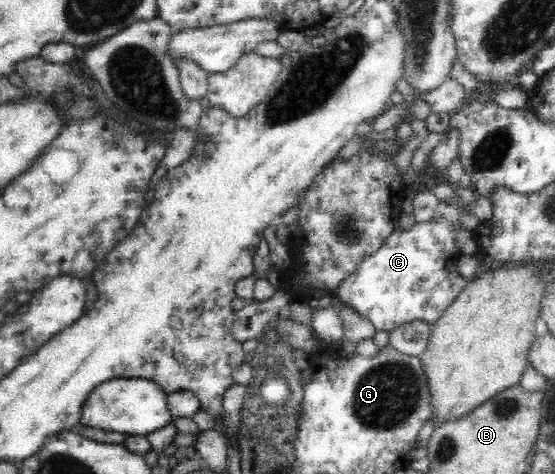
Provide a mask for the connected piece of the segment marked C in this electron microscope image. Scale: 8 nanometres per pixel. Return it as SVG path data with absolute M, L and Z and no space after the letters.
M472 186L468 190L472 190L477 196L470 203L464 204L463 198L459 195L455 199L440 200L434 216L428 222L418 222L410 230L396 228L384 244L376 252L361 260L356 272L338 286L335 295L338 302L365 316L375 326L375 331L385 330L388 333L402 322L412 320L425 320L432 324L437 321L470 281L458 272L456 263L458 256L462 256L463 253L456 247L453 234L459 230L466 230L462 224L462 217L468 214L482 221L492 218L492 205L488 198L476 193L476 189Z

